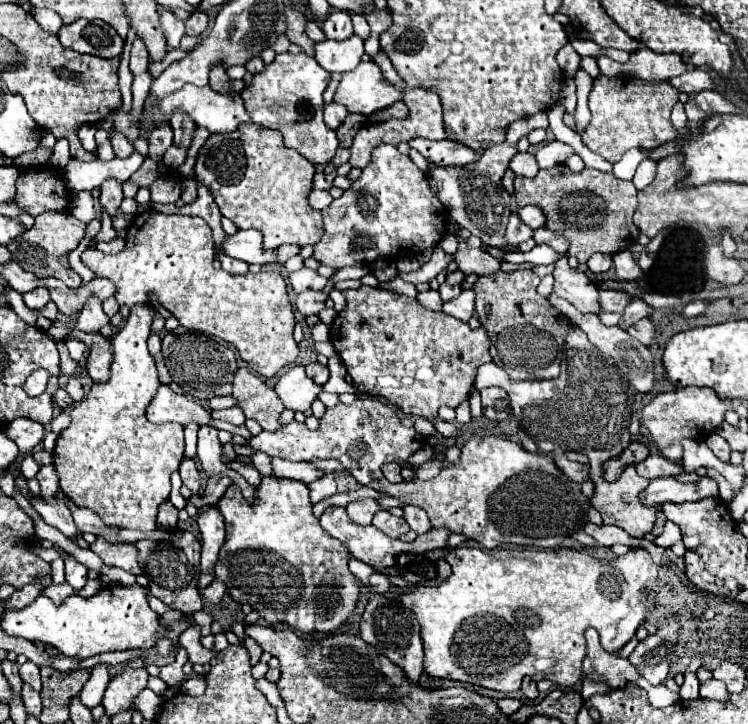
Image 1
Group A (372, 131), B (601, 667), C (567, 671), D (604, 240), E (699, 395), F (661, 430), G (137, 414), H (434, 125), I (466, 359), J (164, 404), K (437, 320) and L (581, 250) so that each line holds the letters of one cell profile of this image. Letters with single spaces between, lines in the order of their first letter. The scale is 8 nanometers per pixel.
A H
B
C
D L
E F
G
I K
J

